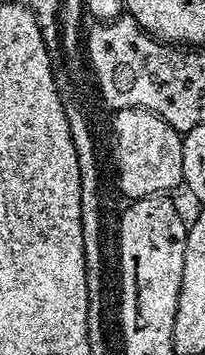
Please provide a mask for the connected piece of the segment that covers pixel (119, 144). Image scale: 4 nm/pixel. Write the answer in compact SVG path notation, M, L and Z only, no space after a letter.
M133 106L117 111L114 118L114 146L118 149L118 186L127 194L127 199L147 198L153 194L165 195L174 185L182 182L182 139L183 135L170 127L151 110Z

